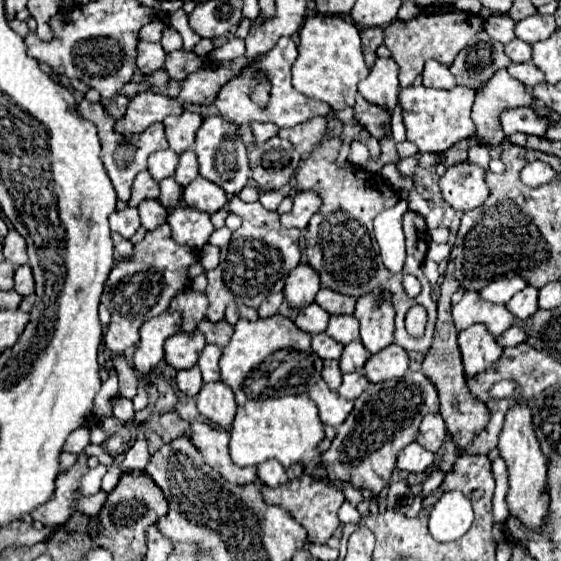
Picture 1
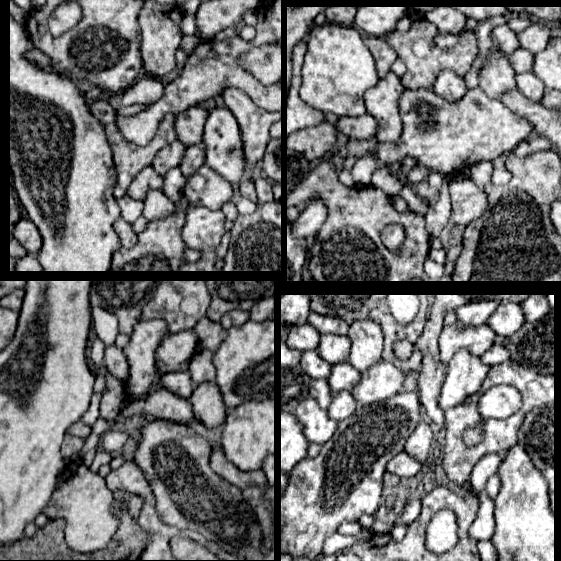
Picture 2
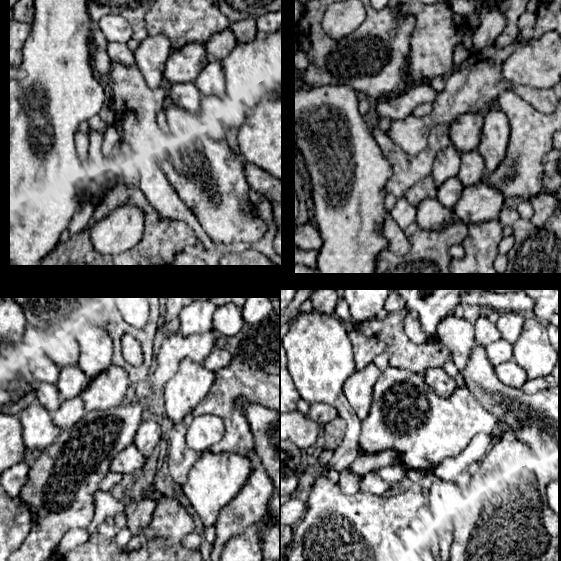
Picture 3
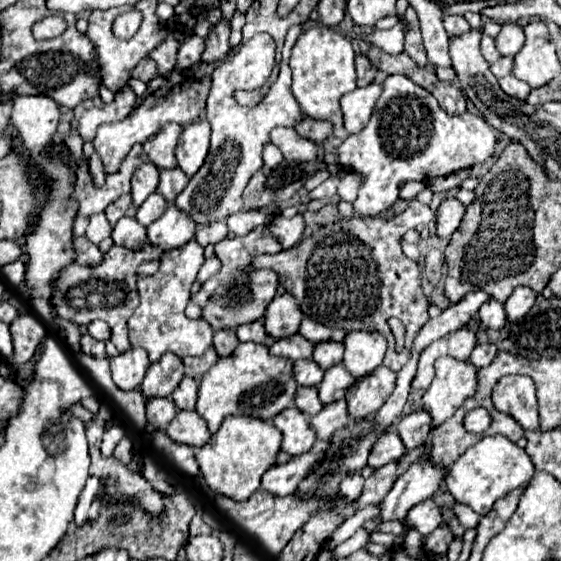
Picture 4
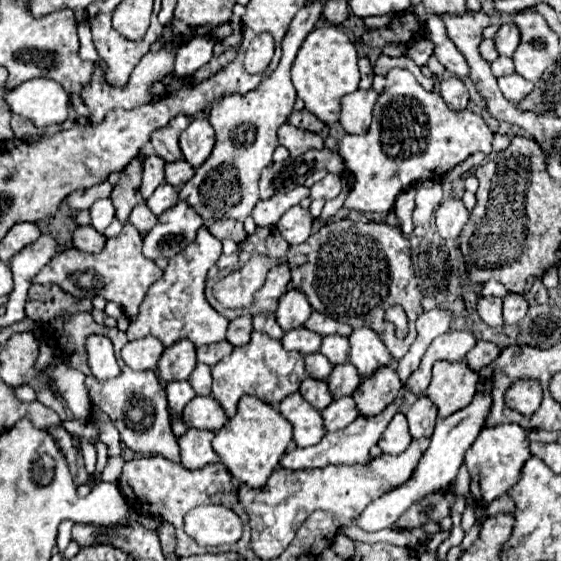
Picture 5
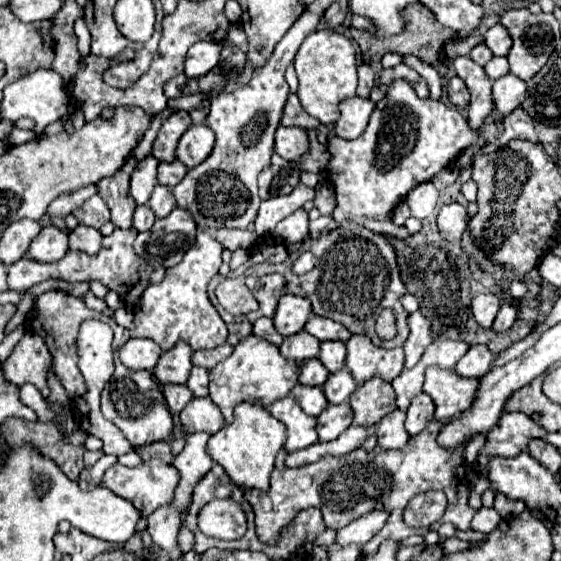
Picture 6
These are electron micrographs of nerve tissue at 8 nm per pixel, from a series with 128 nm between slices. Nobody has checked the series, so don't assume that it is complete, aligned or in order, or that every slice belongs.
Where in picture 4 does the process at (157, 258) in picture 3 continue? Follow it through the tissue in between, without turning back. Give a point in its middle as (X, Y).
(144, 539)

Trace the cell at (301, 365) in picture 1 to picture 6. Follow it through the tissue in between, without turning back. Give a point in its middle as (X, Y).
(255, 373)

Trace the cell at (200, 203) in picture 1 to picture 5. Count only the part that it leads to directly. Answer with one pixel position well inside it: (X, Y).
(176, 230)

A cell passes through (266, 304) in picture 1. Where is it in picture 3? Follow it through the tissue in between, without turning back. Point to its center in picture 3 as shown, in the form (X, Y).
(270, 23)

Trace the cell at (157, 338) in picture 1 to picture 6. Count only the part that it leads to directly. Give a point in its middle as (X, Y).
(136, 354)

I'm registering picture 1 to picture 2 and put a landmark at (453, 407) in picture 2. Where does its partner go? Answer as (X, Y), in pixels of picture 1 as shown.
(460, 393)

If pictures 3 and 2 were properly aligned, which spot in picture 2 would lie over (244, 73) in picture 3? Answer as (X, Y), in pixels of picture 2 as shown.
(232, 362)

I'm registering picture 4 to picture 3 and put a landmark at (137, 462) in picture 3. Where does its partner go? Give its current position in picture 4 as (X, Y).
(403, 459)

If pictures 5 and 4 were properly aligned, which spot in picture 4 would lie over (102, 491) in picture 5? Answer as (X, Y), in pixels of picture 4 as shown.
(121, 472)

